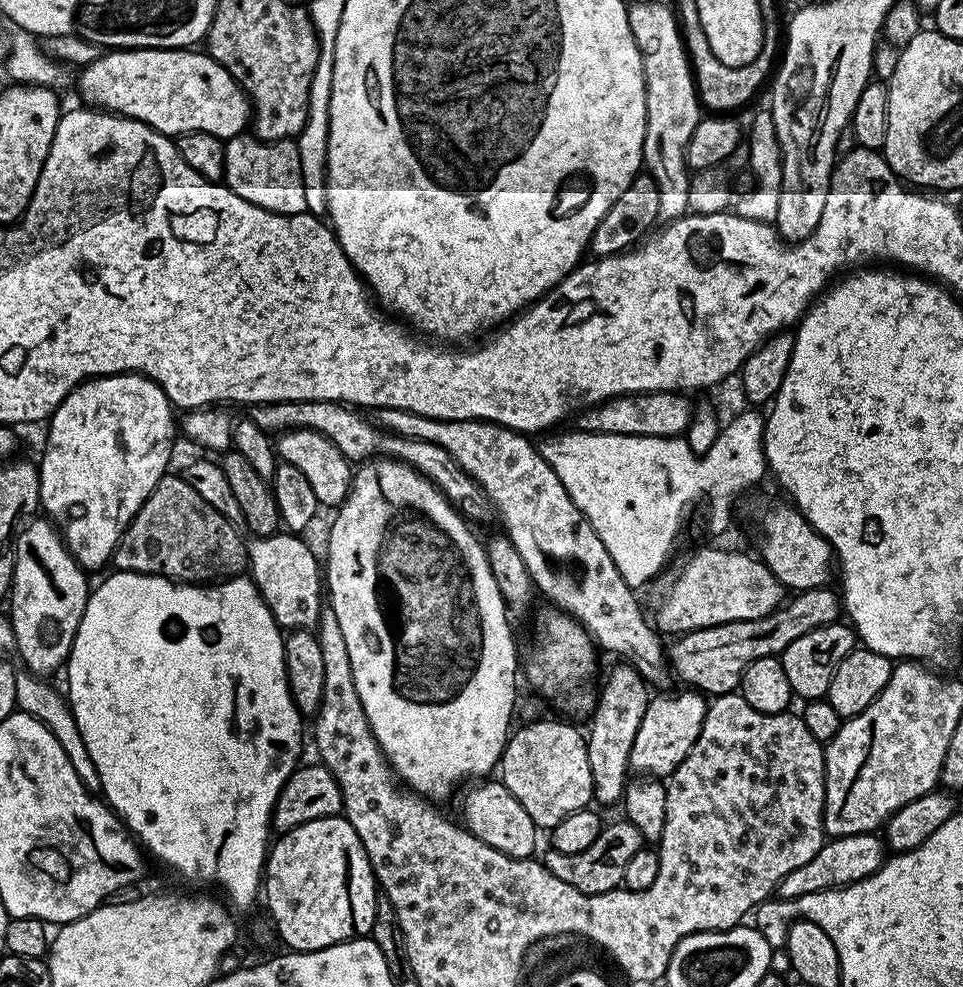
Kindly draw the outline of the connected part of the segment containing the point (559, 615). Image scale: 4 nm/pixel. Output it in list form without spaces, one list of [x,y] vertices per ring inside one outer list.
[[[544,606],[536,616],[536,645],[532,648],[532,653],[528,656],[528,661],[523,661],[522,676],[528,679],[528,684],[540,696],[545,696],[548,700],[553,700],[564,712],[569,712],[572,716],[587,717],[596,706],[597,693],[592,692],[588,683],[596,676],[596,652],[598,645],[593,640],[590,633],[583,628],[579,622],[569,616],[567,612],[561,612],[556,606]]]

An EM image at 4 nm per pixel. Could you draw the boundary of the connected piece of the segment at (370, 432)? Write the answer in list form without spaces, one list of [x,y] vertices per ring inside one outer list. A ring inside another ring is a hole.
[[[285,400],[275,404],[262,404],[253,407],[250,412],[250,418],[257,424],[263,432],[269,434],[279,434],[287,432],[293,428],[309,428],[318,434],[322,434],[326,438],[330,438],[338,446],[338,450],[342,450],[342,454],[350,462],[367,462],[373,458],[391,458],[401,460],[403,464],[409,464],[411,468],[416,469],[422,475],[428,477],[451,504],[459,511],[460,515],[469,521],[484,524],[488,519],[493,519],[494,509],[488,495],[480,488],[474,477],[466,474],[466,470],[458,464],[452,455],[446,450],[442,450],[442,446],[434,446],[434,442],[426,442],[425,440],[411,440],[405,436],[395,436],[393,432],[386,432],[383,428],[377,426],[371,419],[368,420],[355,407],[349,406],[343,402],[335,400]]]

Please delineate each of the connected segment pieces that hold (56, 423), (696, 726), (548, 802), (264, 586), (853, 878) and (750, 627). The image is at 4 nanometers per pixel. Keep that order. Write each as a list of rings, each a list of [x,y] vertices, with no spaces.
[[[125,374],[85,380],[52,413],[47,425],[48,441],[44,444],[44,457],[38,460],[40,507],[52,518],[72,516],[65,522],[64,528],[62,524],[62,535],[65,546],[81,568],[100,568],[111,561],[122,534],[128,529],[128,523],[169,471],[172,412],[173,405],[169,404],[168,395],[159,384],[147,376]]]
[[[680,690],[671,694],[660,694],[649,699],[646,714],[642,714],[642,726],[638,726],[638,734],[634,738],[634,746],[630,746],[629,769],[644,778],[667,778],[690,754],[690,746],[698,738],[702,730],[702,722],[708,713],[709,701],[699,691]]]
[[[536,720],[533,724],[524,724],[520,729],[518,728],[509,735],[504,753],[500,755],[499,779],[506,786],[506,790],[510,790],[510,794],[514,794],[518,802],[522,802],[522,810],[530,814],[537,829],[551,830],[571,812],[577,812],[579,808],[589,807],[593,803],[588,742],[581,729],[579,732],[574,725],[563,724],[560,720]]]
[[[277,534],[247,541],[250,578],[258,586],[266,606],[270,606],[276,623],[284,630],[315,629],[322,611],[322,564],[316,561],[311,546],[299,538],[296,534]]]
[[[863,832],[853,836],[833,836],[825,839],[822,850],[806,862],[806,866],[798,866],[798,870],[790,870],[786,878],[782,878],[778,889],[781,900],[796,900],[800,895],[815,891],[826,891],[831,888],[844,888],[847,884],[862,882],[862,878],[870,878],[884,865],[886,844],[876,832]]]
[[[835,587],[811,588],[785,599],[779,608],[762,618],[695,628],[692,632],[677,635],[673,639],[676,641],[667,645],[666,659],[673,677],[679,683],[680,680],[684,683],[681,685],[691,686],[708,698],[726,696],[739,689],[744,671],[754,662],[758,662],[758,658],[779,657],[786,646],[802,638],[802,634],[810,634],[810,630],[837,623],[841,616],[842,596]]]

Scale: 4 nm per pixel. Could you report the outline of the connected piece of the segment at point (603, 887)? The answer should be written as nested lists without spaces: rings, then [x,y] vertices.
[[[620,818],[617,824],[605,823],[601,827],[598,838],[594,838],[591,846],[586,846],[578,854],[562,854],[555,850],[548,850],[542,856],[543,864],[548,867],[554,878],[562,878],[574,890],[582,890],[582,894],[602,894],[612,892],[624,883],[626,866],[638,850],[645,847],[646,841],[642,834],[638,834],[638,826],[631,824],[627,818]]]

